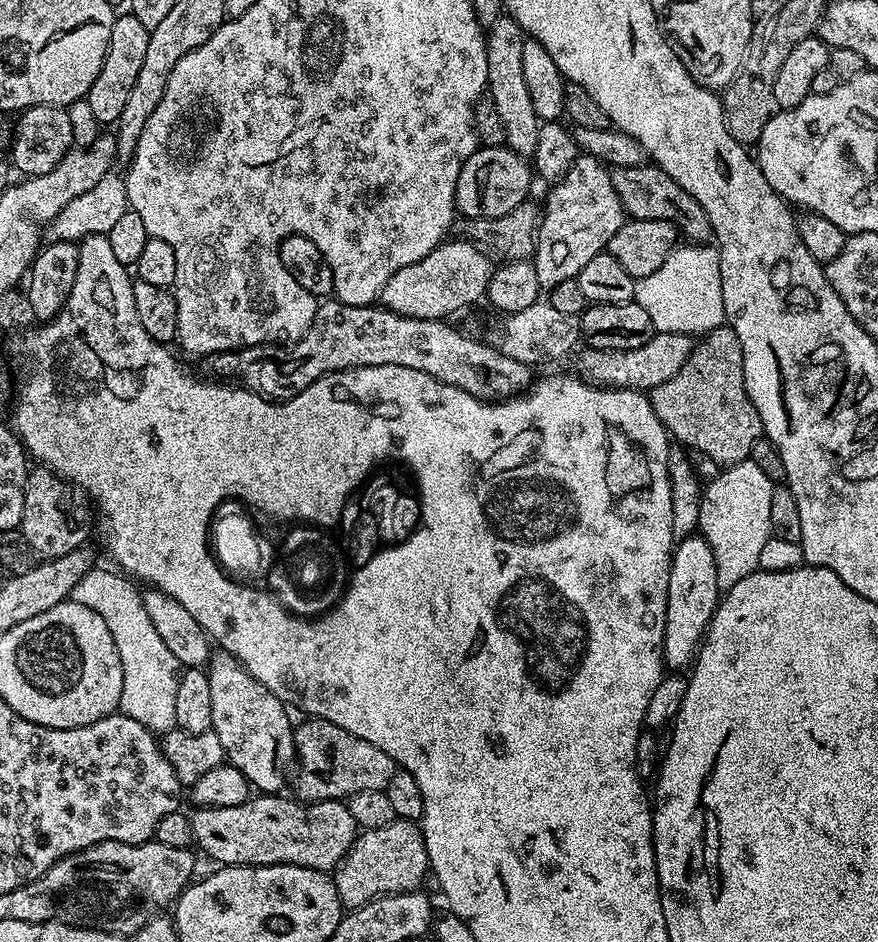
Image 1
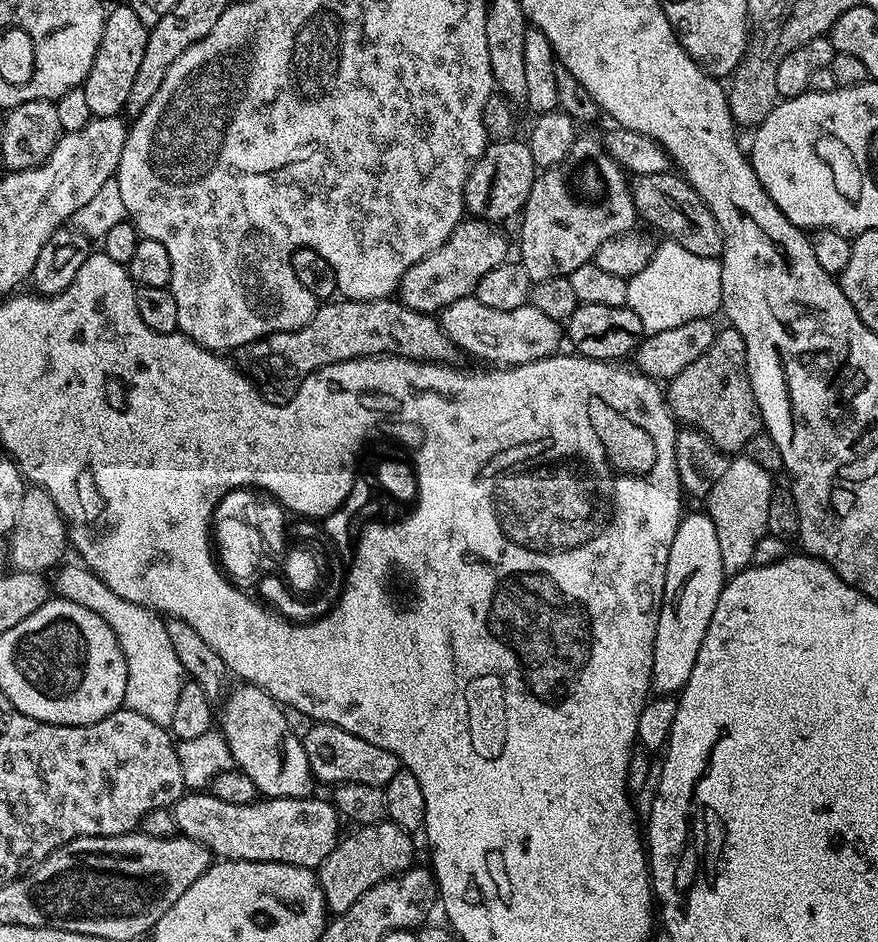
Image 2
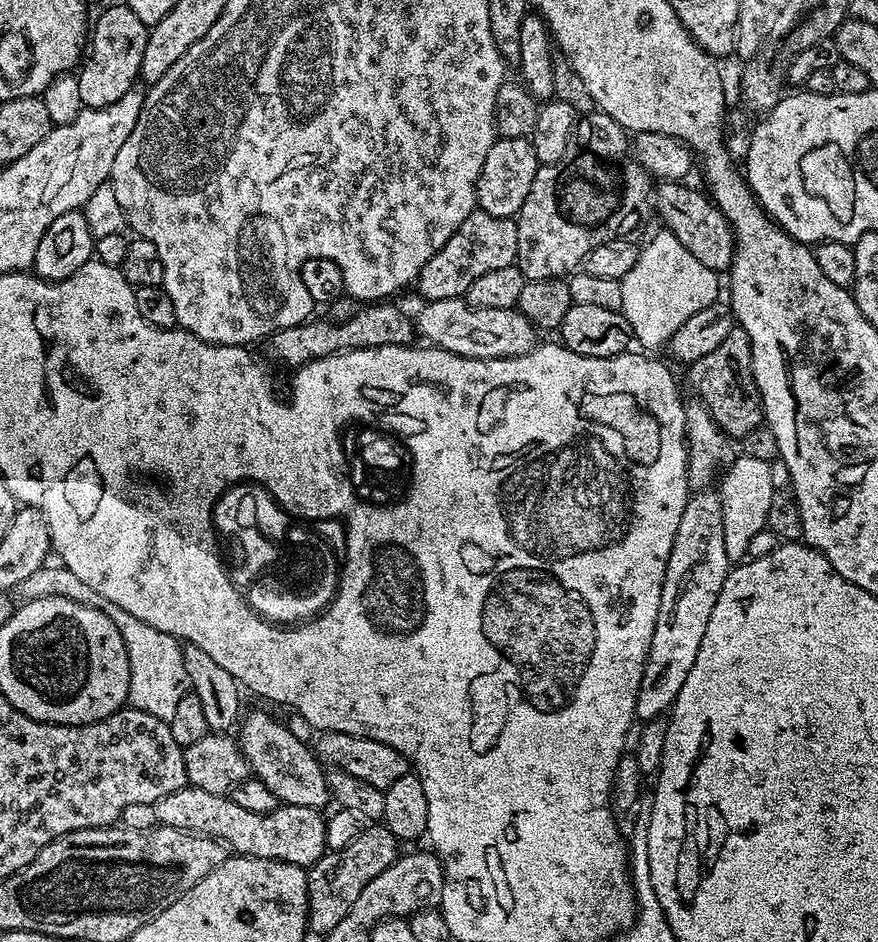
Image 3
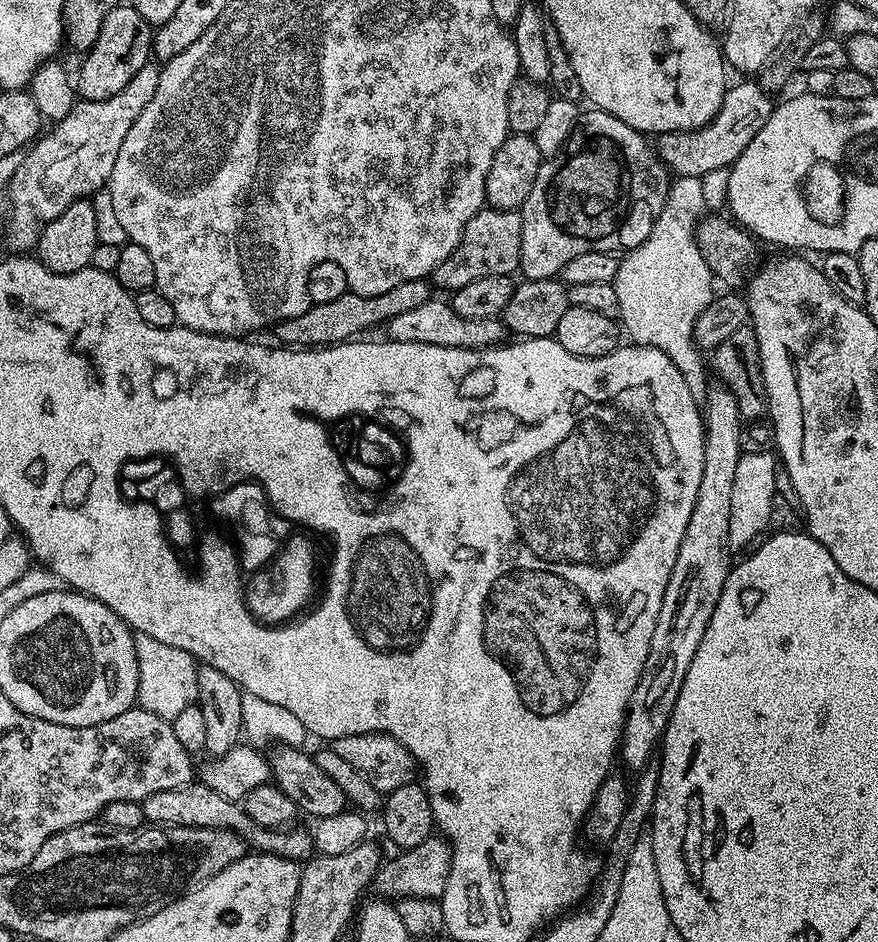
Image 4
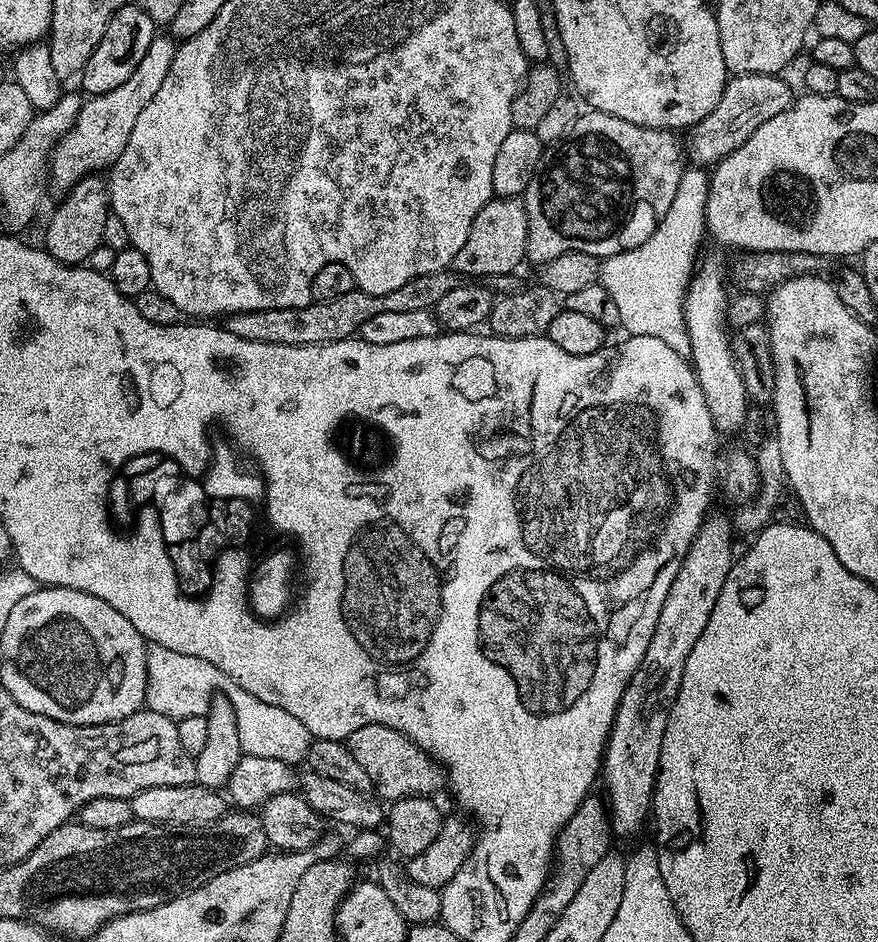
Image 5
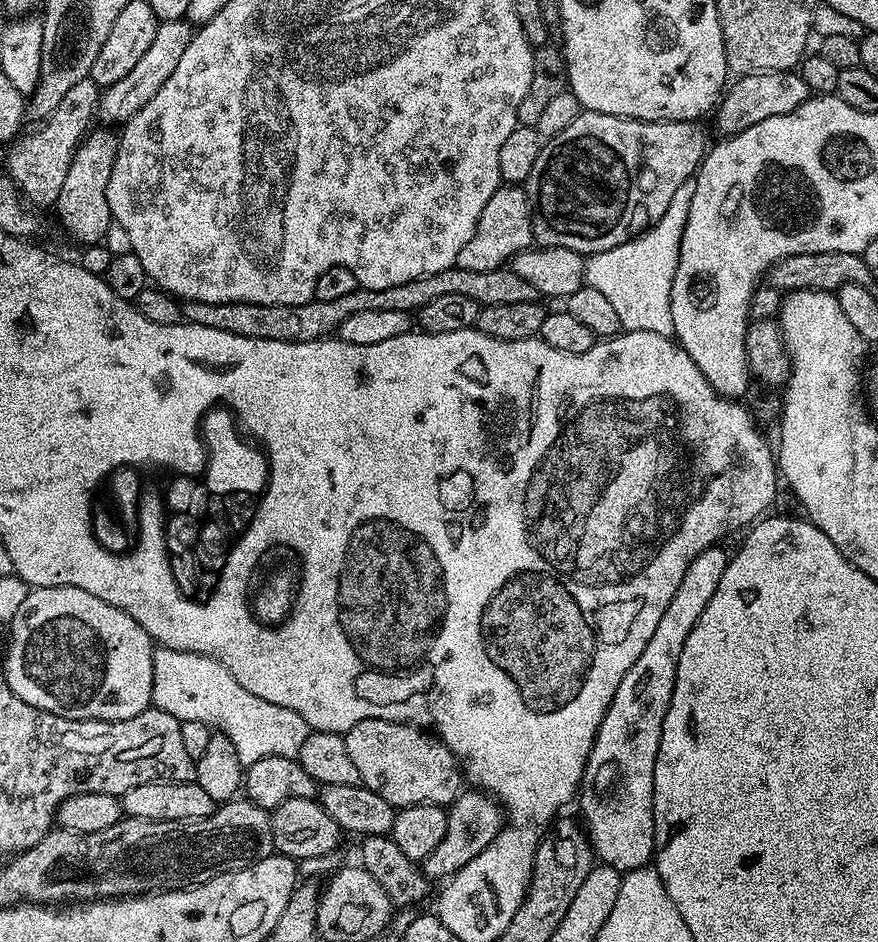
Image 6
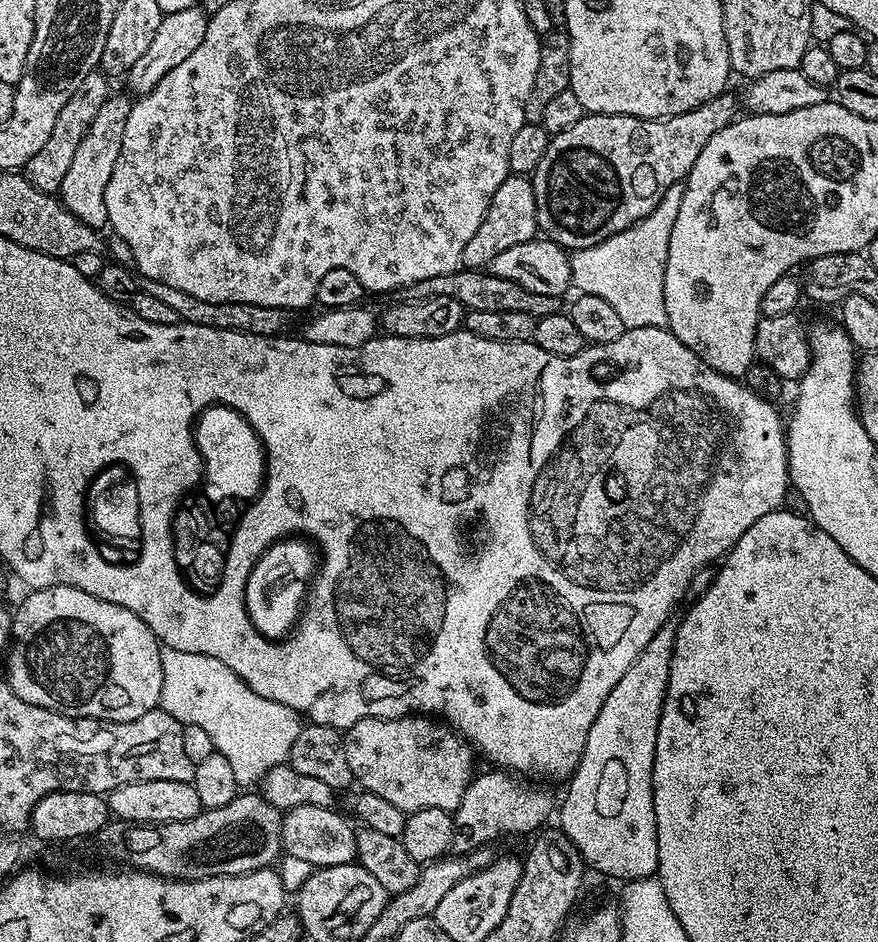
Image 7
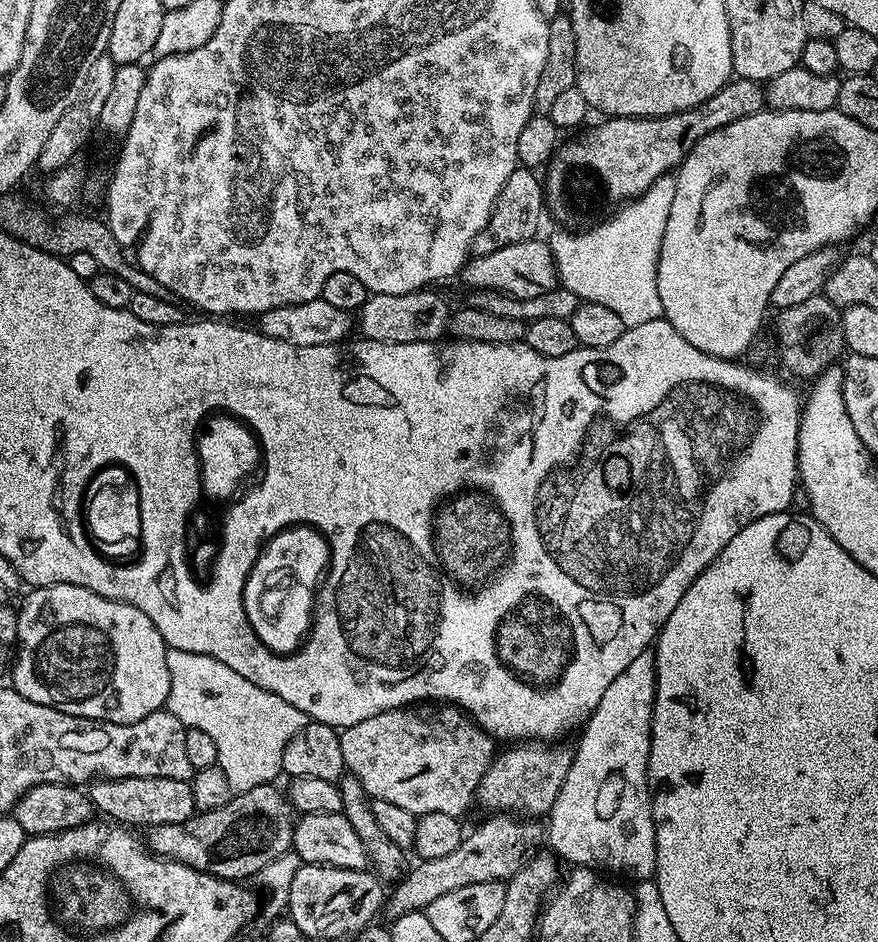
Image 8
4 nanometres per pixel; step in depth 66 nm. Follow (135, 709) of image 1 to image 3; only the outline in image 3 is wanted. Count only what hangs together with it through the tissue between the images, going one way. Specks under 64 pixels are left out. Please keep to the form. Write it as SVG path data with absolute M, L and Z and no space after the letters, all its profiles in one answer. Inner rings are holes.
M56 562L34 570L34 574L30 574L30 578L26 578L26 582L20 584L18 595L24 602L37 600L43 596L57 596L70 598L70 602L85 604L87 608L101 608L110 618L110 622L118 626L118 634L122 634L122 642L126 642L126 658L130 662L127 703L146 714L154 714L154 718L159 720L174 718L178 701L190 688L181 641L175 640L162 630L154 630L154 626L146 626L146 622L134 618L134 614L126 614L126 610L114 606L114 602L106 602L102 594L90 590L86 582L81 582L70 569Z

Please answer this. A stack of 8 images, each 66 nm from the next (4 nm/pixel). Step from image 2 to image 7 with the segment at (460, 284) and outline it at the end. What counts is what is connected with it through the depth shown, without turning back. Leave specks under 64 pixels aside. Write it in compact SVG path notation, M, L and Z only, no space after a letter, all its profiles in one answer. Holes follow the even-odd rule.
M510 174L494 190L494 198L490 198L490 206L482 218L482 226L470 237L462 249L461 265L468 270L484 270L502 254L502 250L510 250L510 246L522 246L522 242L537 239L536 203L534 202L534 186L528 176Z

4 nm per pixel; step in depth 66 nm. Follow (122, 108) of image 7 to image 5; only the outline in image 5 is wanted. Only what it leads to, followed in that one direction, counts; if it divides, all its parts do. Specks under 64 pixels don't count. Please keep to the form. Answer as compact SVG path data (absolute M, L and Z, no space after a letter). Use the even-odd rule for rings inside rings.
M99 175L84 176L78 183L67 189L64 201L56 208L56 213L48 220L48 229L44 232L43 247L58 262L63 264L83 265L90 258L90 253L98 250L98 246L104 243L104 231L106 230L106 218L110 214L110 201L108 199L107 183Z

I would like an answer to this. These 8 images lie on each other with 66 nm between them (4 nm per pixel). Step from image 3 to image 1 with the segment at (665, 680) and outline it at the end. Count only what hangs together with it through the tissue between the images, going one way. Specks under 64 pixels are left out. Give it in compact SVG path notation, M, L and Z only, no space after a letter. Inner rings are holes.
M700 534L681 539L675 545L670 566L664 623L664 663L669 669L684 670L693 663L708 624L716 613L722 591L718 584L714 554Z

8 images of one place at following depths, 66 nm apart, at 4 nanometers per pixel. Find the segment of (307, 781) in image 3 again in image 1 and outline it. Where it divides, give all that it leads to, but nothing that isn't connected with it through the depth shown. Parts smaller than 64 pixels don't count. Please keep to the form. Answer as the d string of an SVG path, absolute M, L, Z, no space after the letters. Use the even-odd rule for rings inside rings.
M213 651L206 671L210 678L211 731L218 734L227 763L238 766L257 793L279 793L293 775L296 762L294 720L288 717L289 709L228 652Z

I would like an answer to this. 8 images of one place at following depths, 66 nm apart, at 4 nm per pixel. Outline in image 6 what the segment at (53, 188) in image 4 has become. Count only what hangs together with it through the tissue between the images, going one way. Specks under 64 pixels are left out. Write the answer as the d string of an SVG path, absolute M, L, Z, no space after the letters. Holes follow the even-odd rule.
M187 19L159 21L156 25L154 42L150 42L146 54L142 54L142 59L130 69L130 74L126 74L126 78L114 82L109 88L101 91L98 105L99 119L104 119L105 121L101 121L108 126L116 126L112 124L123 126L130 118L134 118L134 114L138 114L138 110L142 110L142 106L146 106L146 102L150 102L150 98L154 98L154 94L162 90L162 82L166 82L170 74L174 74L174 66L178 66L186 46L190 46L193 35L193 25L189 24Z

